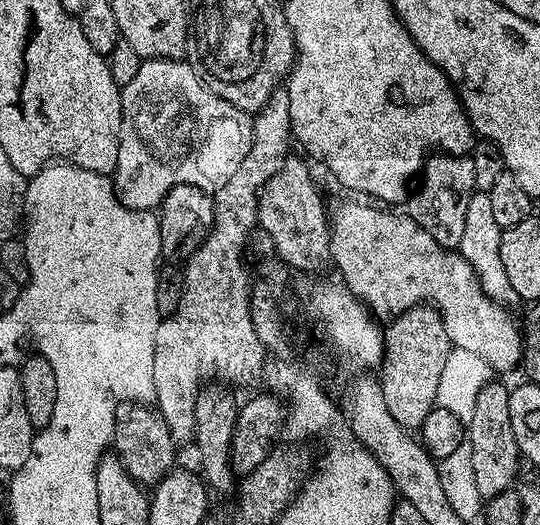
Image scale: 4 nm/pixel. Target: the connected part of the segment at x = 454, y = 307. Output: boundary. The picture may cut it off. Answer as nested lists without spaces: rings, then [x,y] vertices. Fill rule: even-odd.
[[[344,201],[330,213],[332,230],[332,260],[340,268],[343,284],[355,297],[360,298],[373,314],[381,313],[384,319],[397,317],[415,305],[430,304],[436,306],[442,315],[442,323],[446,323],[446,335],[450,335],[453,346],[457,350],[479,355],[486,362],[489,370],[497,369],[500,373],[508,373],[519,366],[522,361],[522,329],[511,317],[509,310],[497,301],[491,301],[482,291],[478,283],[478,275],[474,275],[474,267],[466,263],[466,259],[455,249],[444,249],[407,212],[391,213],[391,208],[377,207],[372,203],[359,205],[356,201]]]

